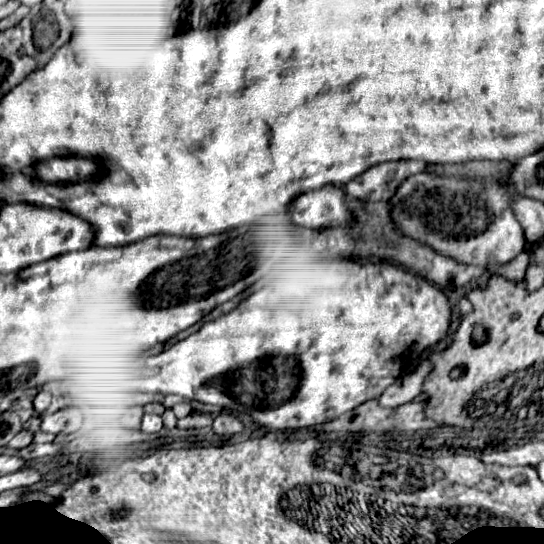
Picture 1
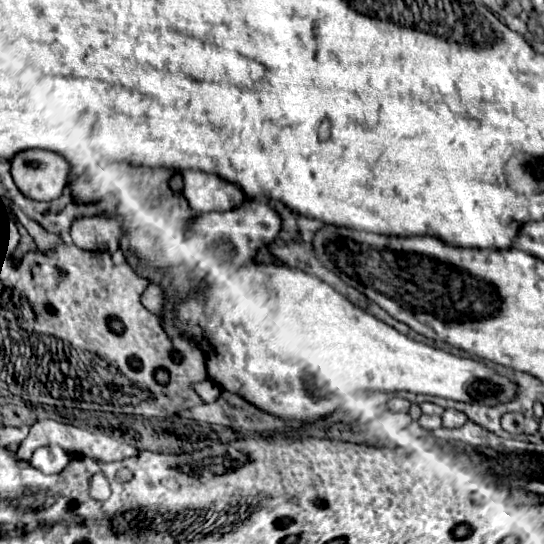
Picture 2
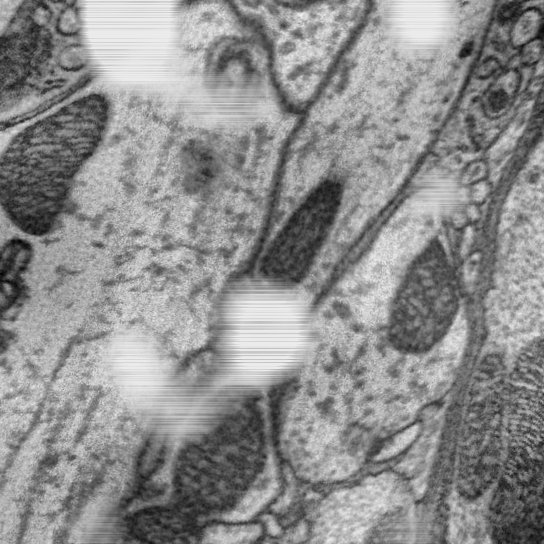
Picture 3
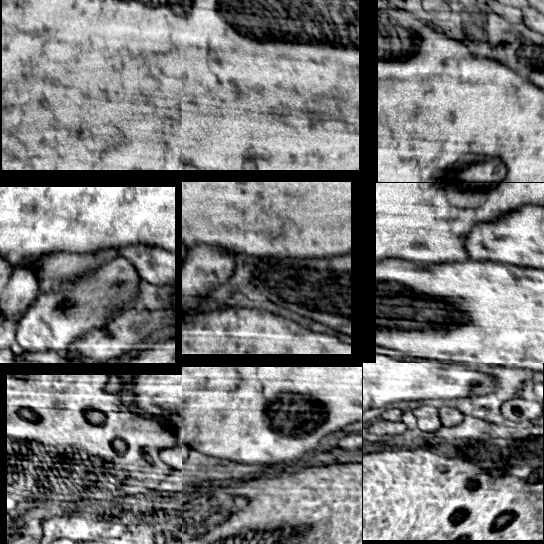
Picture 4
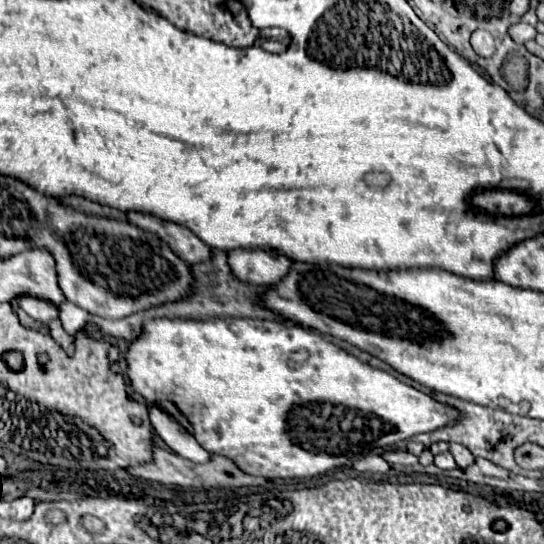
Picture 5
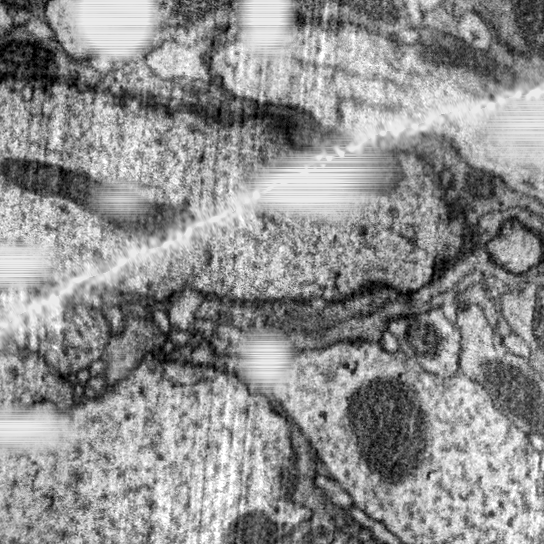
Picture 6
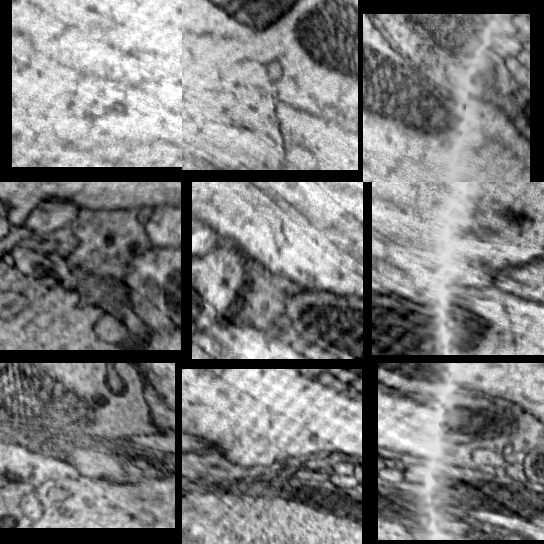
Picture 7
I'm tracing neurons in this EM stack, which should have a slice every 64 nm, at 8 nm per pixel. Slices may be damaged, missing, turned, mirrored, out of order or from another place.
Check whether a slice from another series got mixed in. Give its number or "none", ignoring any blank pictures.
6

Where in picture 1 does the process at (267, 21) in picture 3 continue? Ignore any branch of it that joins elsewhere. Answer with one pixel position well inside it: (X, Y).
(24, 235)

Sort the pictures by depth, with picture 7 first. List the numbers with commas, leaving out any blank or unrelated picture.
7, 2, 4, 1, 5, 3

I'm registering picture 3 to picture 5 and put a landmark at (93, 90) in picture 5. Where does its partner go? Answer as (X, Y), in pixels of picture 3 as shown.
(38, 432)

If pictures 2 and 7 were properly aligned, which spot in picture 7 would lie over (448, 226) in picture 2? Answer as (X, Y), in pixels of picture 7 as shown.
(411, 281)

